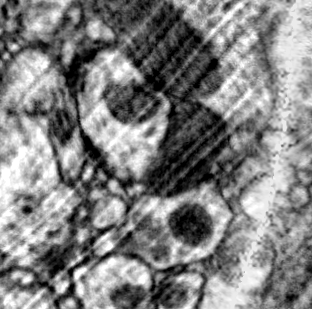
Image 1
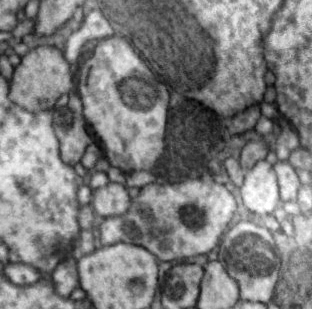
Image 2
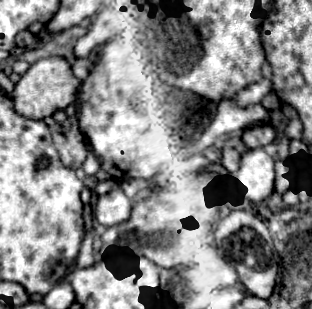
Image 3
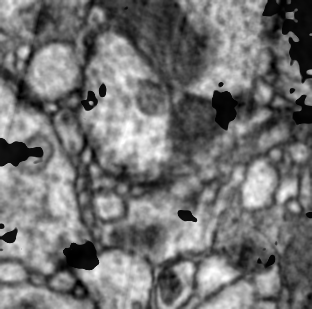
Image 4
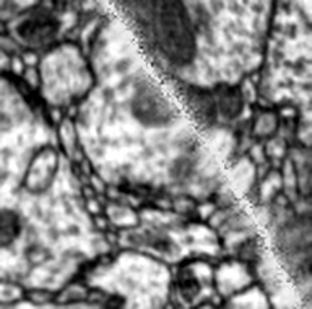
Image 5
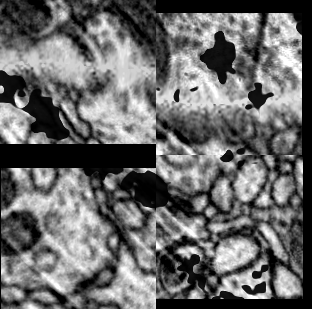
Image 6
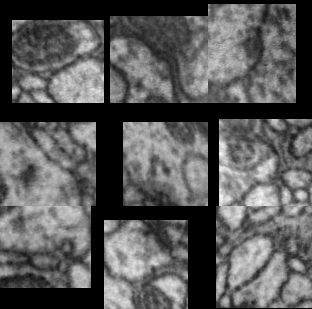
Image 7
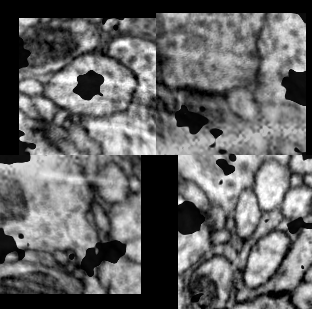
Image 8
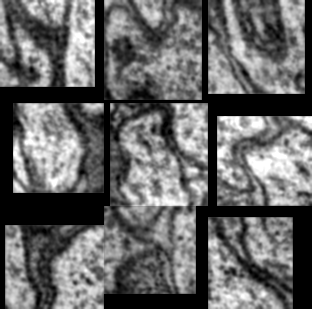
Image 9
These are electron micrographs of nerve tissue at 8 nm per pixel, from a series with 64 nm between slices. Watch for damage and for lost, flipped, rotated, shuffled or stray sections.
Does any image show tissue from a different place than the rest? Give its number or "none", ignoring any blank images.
9

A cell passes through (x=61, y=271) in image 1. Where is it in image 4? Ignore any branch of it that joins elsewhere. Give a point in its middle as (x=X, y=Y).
(x=62, y=283)

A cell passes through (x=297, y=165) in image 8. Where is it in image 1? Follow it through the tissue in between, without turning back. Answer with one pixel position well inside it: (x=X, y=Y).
(x=303, y=157)

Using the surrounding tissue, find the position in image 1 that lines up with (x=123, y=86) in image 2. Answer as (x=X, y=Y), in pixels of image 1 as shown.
(x=118, y=97)

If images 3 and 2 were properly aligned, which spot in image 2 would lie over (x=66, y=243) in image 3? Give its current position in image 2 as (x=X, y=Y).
(x=68, y=230)

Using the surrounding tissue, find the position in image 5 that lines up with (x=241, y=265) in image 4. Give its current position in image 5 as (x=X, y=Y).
(x=250, y=274)

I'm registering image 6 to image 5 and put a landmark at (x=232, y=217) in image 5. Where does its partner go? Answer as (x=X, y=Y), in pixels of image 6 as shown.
(x=231, y=204)

